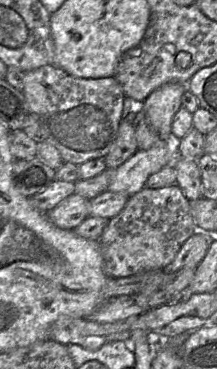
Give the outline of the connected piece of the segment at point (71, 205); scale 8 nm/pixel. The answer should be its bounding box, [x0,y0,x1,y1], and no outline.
[45,194,89,230]

